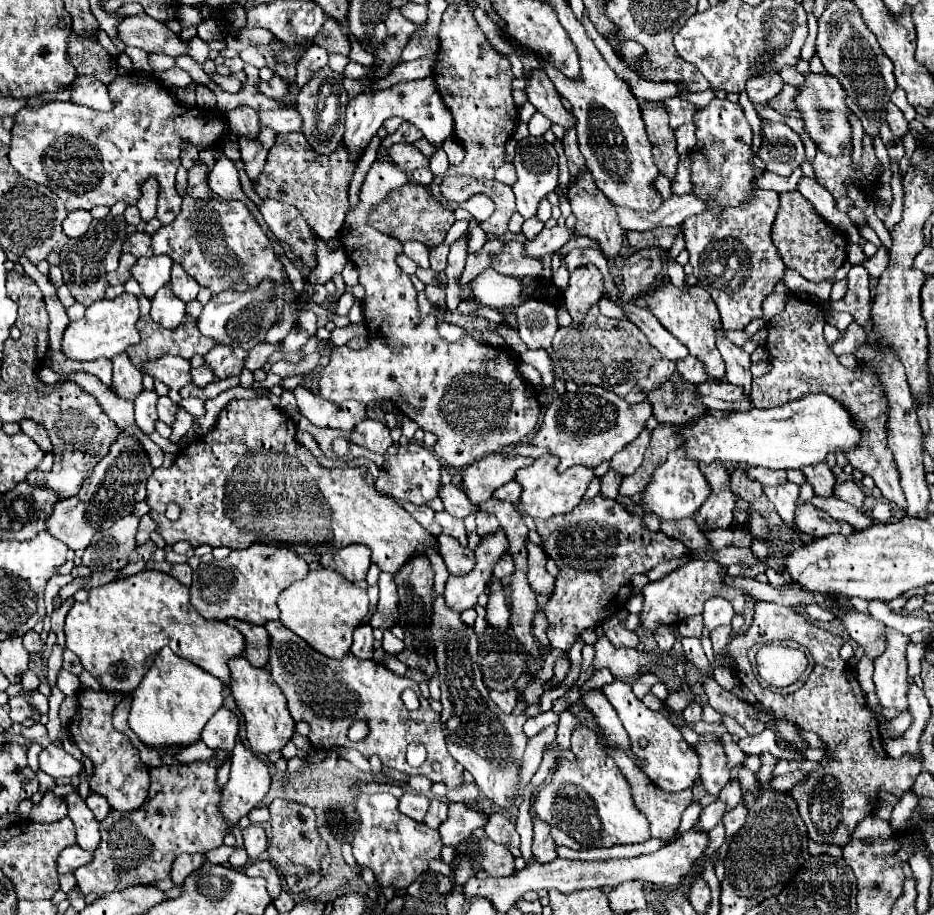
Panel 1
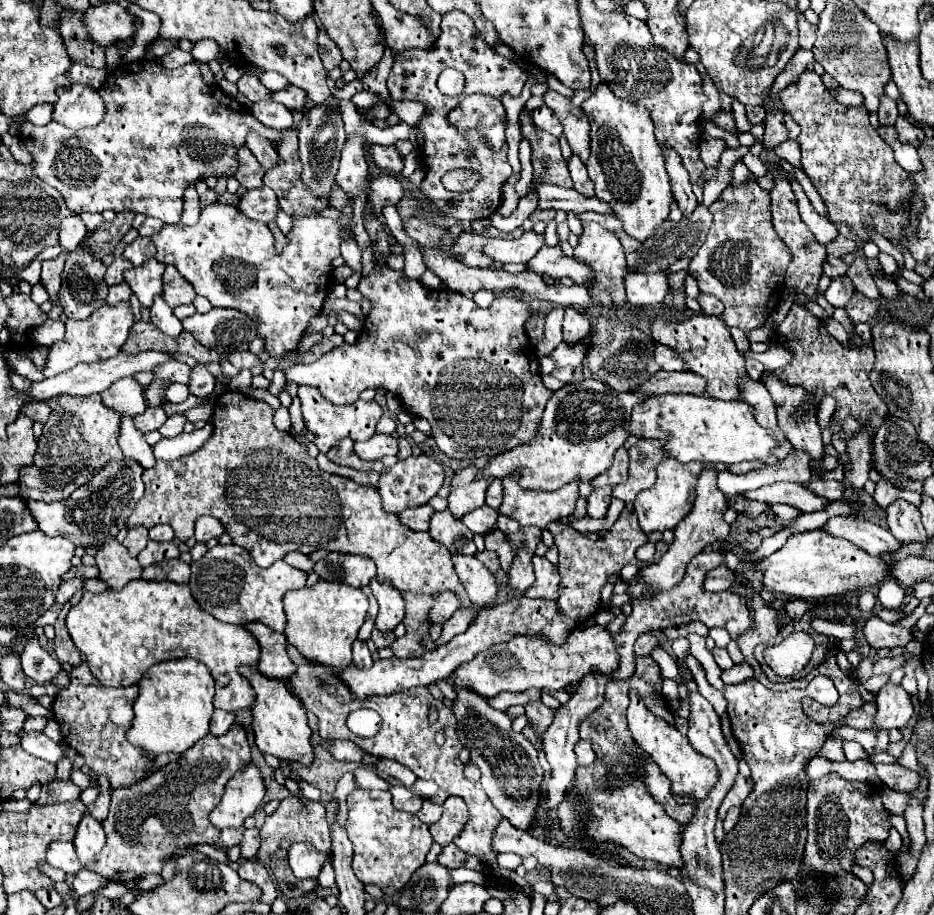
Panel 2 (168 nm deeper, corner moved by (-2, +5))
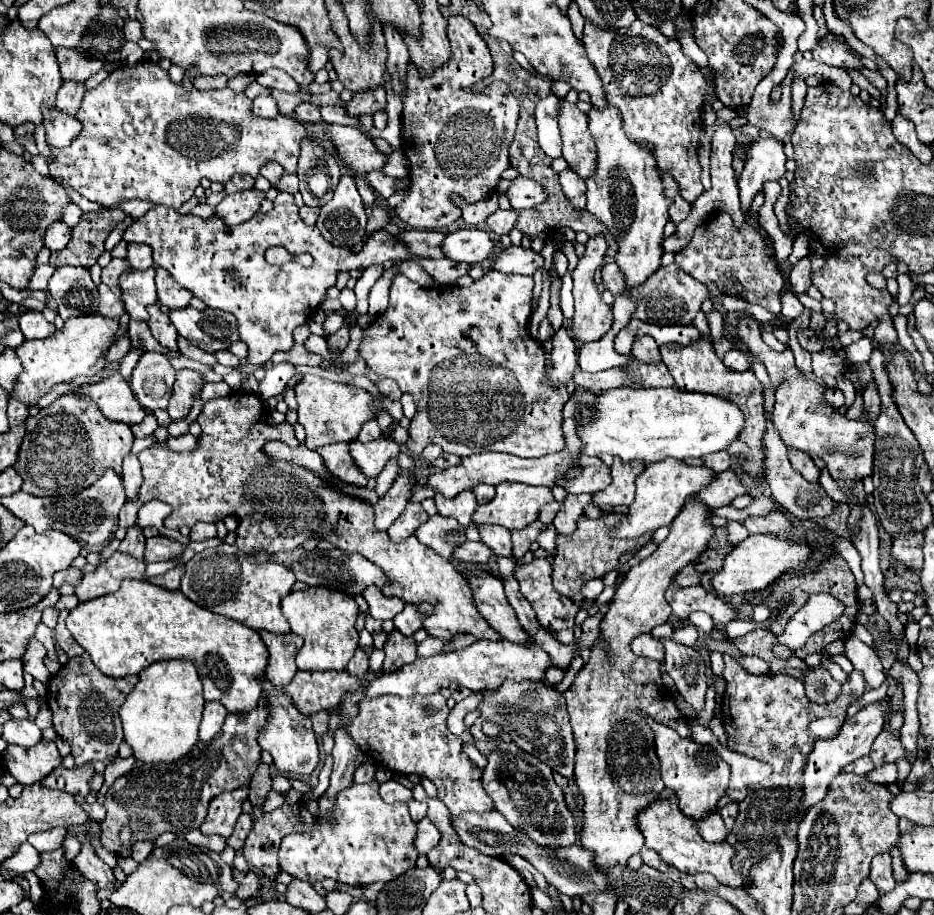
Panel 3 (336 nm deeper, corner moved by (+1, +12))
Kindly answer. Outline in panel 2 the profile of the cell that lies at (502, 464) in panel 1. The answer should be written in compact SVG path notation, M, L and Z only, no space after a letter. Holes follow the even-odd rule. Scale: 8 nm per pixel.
M467 466L463 470L459 470L453 480L451 480L451 492L447 496L447 508L451 510L451 514L461 520L465 514L469 514L475 508L481 508L485 504L483 496L487 490L489 480L475 480L477 476L477 468L475 466Z

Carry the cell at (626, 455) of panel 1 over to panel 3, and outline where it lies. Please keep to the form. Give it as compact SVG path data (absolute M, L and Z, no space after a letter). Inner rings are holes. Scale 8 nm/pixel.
M580 455L580 465L582 473L574 477L572 481L560 479L558 485L566 487L568 493L598 493L606 489L612 481L610 477L610 467L600 459L600 457L584 457Z

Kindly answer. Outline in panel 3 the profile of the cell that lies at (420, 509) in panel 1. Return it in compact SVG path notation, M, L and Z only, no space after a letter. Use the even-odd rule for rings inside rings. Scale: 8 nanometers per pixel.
M410 503L404 509L404 513L388 527L388 535L392 541L402 541L404 537L410 537L426 521L428 521L428 513L424 511L422 503Z

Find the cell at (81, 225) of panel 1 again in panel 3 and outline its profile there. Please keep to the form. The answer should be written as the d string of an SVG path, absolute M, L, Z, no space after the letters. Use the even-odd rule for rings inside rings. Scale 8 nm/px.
M54 221L48 229L46 229L46 237L44 237L44 245L50 251L58 251L64 249L70 241L72 235L72 227L68 227L64 221Z

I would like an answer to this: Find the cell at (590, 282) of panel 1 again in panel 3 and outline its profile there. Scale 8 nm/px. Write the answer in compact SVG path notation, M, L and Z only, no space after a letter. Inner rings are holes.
M560 327L552 337L552 345L552 369L548 371L548 377L552 385L566 385L578 367L578 347L572 337L572 331L568 327Z

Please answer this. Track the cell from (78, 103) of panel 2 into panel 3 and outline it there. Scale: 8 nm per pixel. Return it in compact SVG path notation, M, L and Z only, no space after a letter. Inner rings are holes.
M44 107L44 127L46 139L54 147L70 145L70 141L82 131L78 117L68 117L68 113L60 113L56 107Z

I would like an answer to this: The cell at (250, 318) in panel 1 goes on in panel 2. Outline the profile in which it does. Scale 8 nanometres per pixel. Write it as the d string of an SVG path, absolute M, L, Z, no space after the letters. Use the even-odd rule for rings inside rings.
M211 310L185 318L183 330L189 332L205 348L219 354L243 352L255 338L255 324L235 310Z

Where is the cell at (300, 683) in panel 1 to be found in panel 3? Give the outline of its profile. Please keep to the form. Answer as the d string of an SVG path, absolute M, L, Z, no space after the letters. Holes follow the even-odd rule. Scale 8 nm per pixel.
M440 693L432 695L416 695L416 697L364 697L358 705L358 715L352 721L344 723L344 717L340 715L340 707L328 711L328 725L330 731L336 731L340 727L348 729L356 745L368 753L372 759L380 761L388 769L402 773L402 775L424 775L438 787L438 799L450 809L452 817L458 817L460 813L468 811L492 811L494 805L490 797L484 793L480 777L482 771L478 771L468 755L462 753L462 739L452 735L446 727L446 719L450 715L450 709L446 707L446 699L442 699Z

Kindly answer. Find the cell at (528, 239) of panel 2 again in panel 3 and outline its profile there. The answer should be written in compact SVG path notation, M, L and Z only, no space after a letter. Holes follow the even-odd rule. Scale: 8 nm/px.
M464 227L452 231L444 243L446 257L454 261L466 261L466 263L480 263L494 257L496 239L480 227Z

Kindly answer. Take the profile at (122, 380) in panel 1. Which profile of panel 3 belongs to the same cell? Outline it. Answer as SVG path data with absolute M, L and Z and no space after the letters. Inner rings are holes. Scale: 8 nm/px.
M120 373L104 379L102 383L80 387L72 393L86 395L92 401L96 401L100 411L112 421L124 421L132 425L140 423L146 415L146 409L136 401L136 397L132 397L132 389L128 381L120 377Z

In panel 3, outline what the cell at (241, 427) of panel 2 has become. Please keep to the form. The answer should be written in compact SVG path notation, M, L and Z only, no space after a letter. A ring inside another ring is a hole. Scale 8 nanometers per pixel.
M232 391L226 397L208 401L196 421L202 427L202 433L198 435L196 449L176 453L172 449L168 449L166 445L154 443L148 449L140 451L138 459L142 465L144 481L140 485L138 499L126 501L126 505L120 509L118 527L122 527L122 529L136 527L138 509L152 499L160 499L172 507L172 513L164 521L166 527L170 527L170 529L180 529L182 525L192 527L198 521L216 523L218 517L228 517L228 515L236 517L238 519L236 547L240 547L240 551L244 551L248 555L258 553L258 551L264 551L264 553L292 551L308 539L328 541L334 547L340 547L342 551L360 553L366 559L370 559L372 563L376 563L384 571L384 575L388 575L388 579L390 579L390 583L384 585L384 589L382 589L384 595L398 597L406 603L420 603L420 601L432 603L434 613L424 619L424 629L430 635L440 637L444 641L450 641L458 633L472 633L480 639L498 639L500 637L484 621L484 617L480 617L478 609L472 603L468 581L460 575L460 571L448 559L436 555L432 549L422 545L416 539L416 535L412 535L400 543L394 543L386 531L384 533L376 531L374 505L370 501L340 493L334 485L324 481L316 471L310 471L310 469L300 467L292 461L280 461L280 459L274 459L272 455L268 455L264 451L264 445L268 441L282 441L288 447L298 447L298 439L296 439L294 429L288 421L284 421L280 425L268 423L268 407L264 401L260 401L260 397L256 397L254 393L246 393L246 391Z

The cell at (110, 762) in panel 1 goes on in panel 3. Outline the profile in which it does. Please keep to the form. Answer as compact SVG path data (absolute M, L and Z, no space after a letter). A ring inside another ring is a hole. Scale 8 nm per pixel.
M88 653L70 659L56 675L52 675L46 701L54 715L54 729L58 737L70 743L76 765L86 765L96 759L104 761L106 765L116 761L118 745L124 741L118 709L136 687L136 681L138 675L114 679L100 673Z

